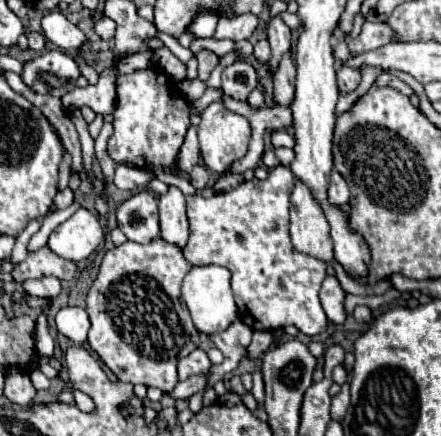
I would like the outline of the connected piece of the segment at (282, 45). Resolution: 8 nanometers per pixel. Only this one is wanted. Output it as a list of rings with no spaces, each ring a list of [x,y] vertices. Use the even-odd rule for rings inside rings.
[[[272,16],[268,20],[266,32],[268,32],[270,48],[272,48],[272,58],[270,58],[270,64],[268,66],[270,66],[272,72],[276,72],[282,54],[292,48],[292,30],[284,24],[284,20],[280,16]]]

